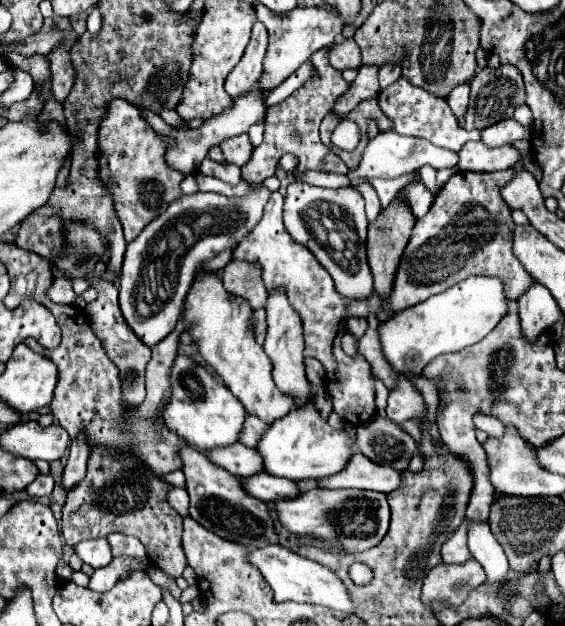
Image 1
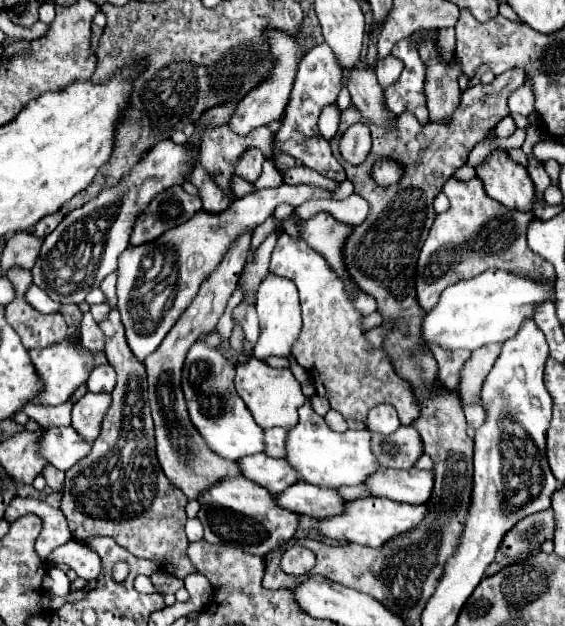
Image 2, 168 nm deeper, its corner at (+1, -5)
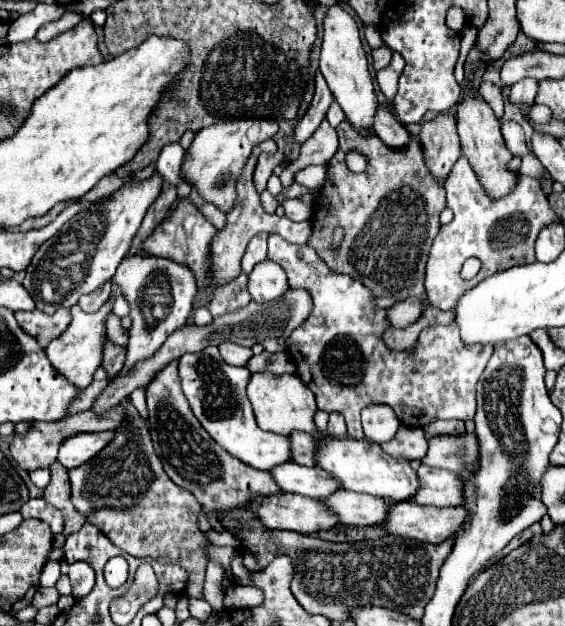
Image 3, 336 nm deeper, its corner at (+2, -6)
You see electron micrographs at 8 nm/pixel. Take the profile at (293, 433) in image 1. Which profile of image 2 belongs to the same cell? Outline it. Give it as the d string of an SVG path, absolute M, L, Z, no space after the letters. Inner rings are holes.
M307 400L303 406L299 406L299 424L287 432L285 460L307 484L319 488L339 488L343 484L357 486L363 482L363 478L367 478L367 474L377 470L377 462L371 452L369 440L369 430L347 430L343 434L333 432L325 424L323 416L319 416Z

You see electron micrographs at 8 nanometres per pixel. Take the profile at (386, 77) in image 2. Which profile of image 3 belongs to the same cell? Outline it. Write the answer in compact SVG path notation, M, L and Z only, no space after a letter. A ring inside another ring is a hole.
M382 45L378 49L372 49L372 61L374 61L374 69L376 71L388 67L390 65L390 59L392 59L392 49L388 45Z

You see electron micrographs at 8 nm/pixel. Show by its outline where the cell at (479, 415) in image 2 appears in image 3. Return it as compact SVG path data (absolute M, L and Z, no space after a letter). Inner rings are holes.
M280 235L268 237L268 259L282 265L282 269L288 275L290 287L302 287L312 295L314 309L306 319L306 323L292 331L292 335L286 341L286 351L296 363L300 379L314 391L318 409L326 413L332 411L342 413L346 419L348 435L352 439L362 439L360 411L368 403L388 403L394 409L400 423L408 427L424 427L426 423L436 419L462 419L462 421L474 419L474 411L477 408L476 386L478 377L482 375L492 355L490 343L468 345L460 339L458 325L450 323L450 325L432 325L422 329L418 341L410 349L404 351L388 349L382 335L390 327L390 321L386 317L386 309L376 305L376 297L368 287L362 287L362 283L350 279L348 275L332 273L326 265L322 265L322 259L314 255L312 247L292 245L284 241Z

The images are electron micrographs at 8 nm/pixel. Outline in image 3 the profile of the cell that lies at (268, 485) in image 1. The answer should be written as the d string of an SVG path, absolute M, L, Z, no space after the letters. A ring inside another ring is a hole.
M340 489L330 499L326 499L326 503L342 519L344 525L368 527L380 525L388 519L388 503L374 495Z

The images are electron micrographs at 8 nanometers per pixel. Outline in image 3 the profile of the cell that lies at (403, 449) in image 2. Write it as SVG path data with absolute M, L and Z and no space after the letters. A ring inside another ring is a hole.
M400 425L394 439L382 443L382 449L388 455L402 455L404 459L422 459L428 451L428 441L420 427Z

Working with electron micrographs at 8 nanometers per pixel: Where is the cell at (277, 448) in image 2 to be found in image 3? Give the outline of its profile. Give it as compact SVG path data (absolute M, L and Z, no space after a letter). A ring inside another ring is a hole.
M296 431L290 435L290 443L292 443L292 451L294 451L294 461L306 467L314 467L316 459L314 459L314 451L318 447L318 437L310 435L310 433L302 433Z

